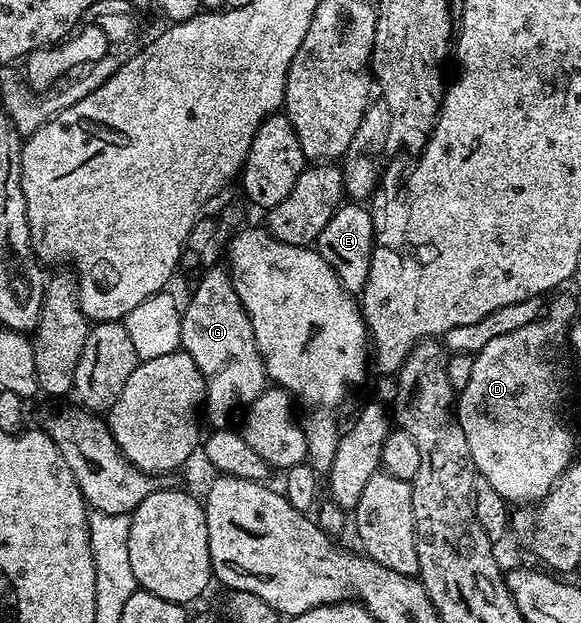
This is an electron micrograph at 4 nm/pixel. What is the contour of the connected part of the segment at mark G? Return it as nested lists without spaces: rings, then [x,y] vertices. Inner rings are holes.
[[[229,269],[203,270],[198,280],[190,303],[185,303],[182,310],[181,349],[196,360],[196,368],[206,381],[205,417],[207,414],[214,424],[222,424],[233,410],[241,411],[267,389],[266,365],[256,348],[250,317],[240,304],[240,296],[236,296]]]

